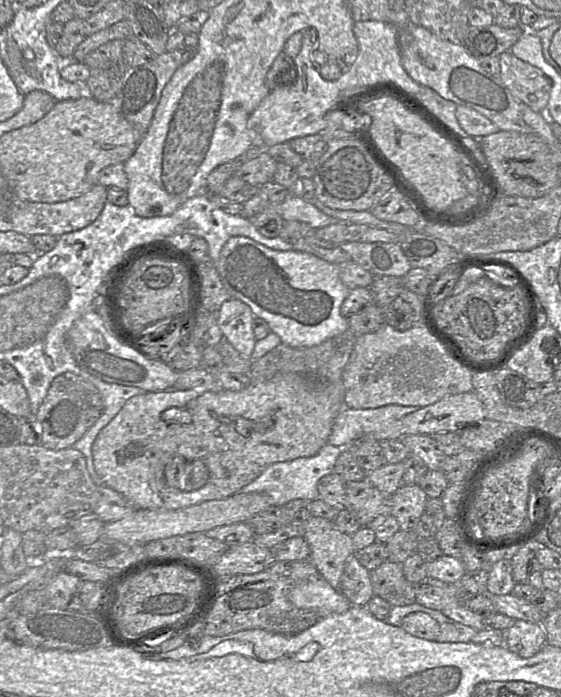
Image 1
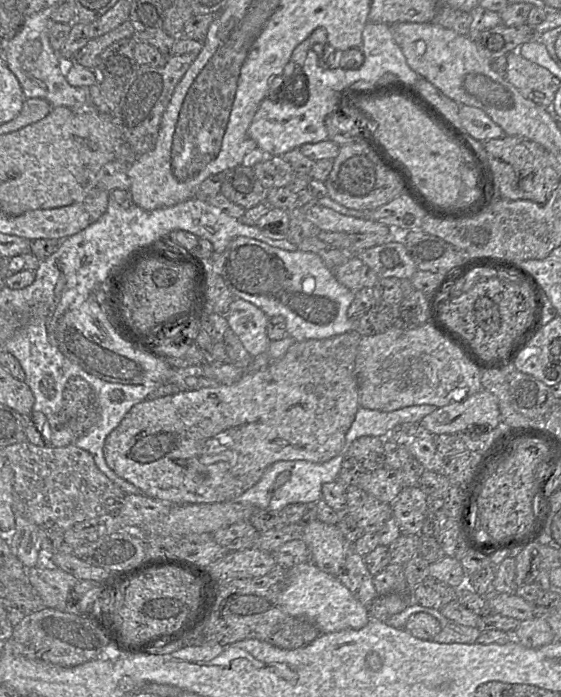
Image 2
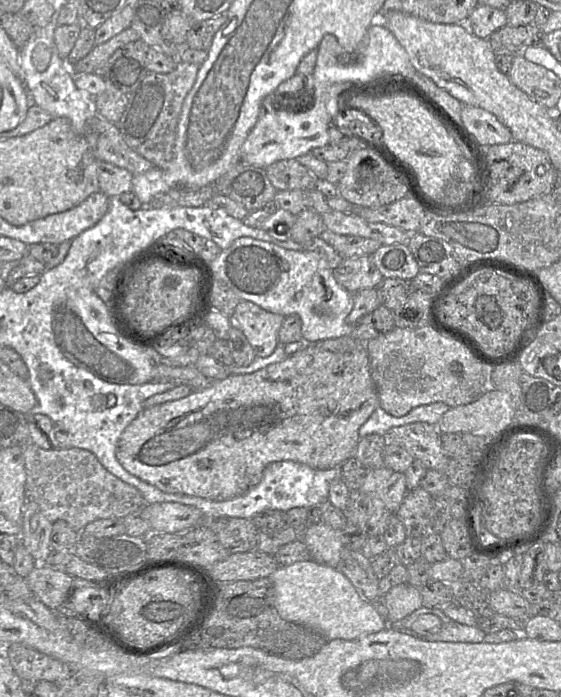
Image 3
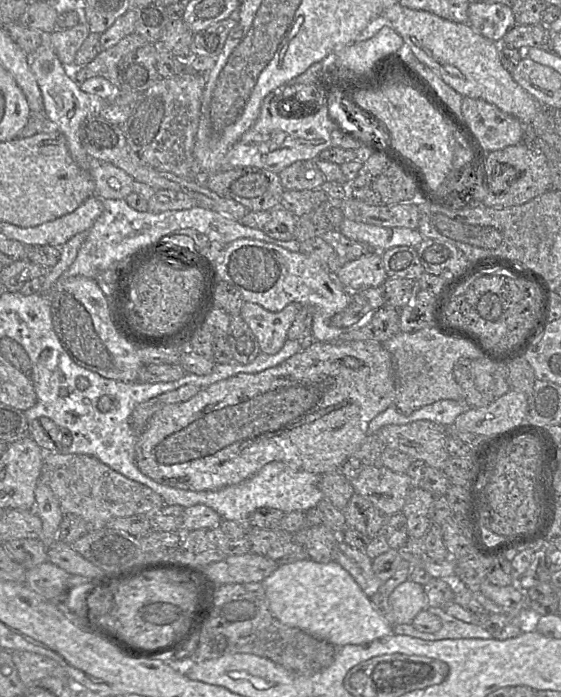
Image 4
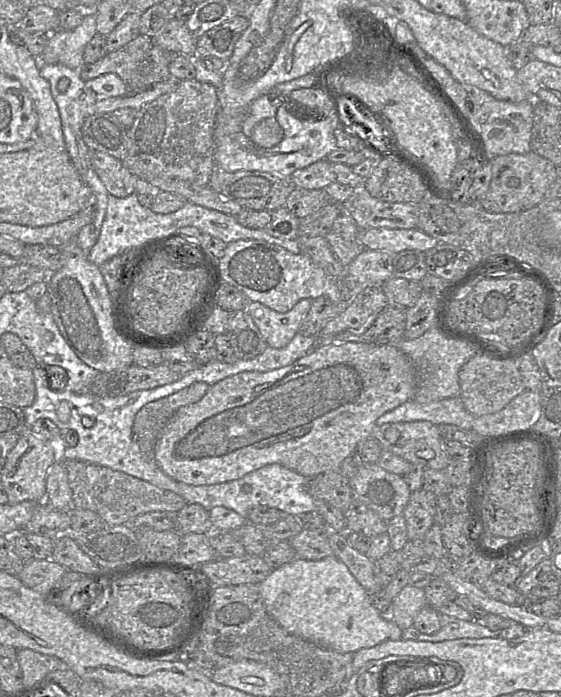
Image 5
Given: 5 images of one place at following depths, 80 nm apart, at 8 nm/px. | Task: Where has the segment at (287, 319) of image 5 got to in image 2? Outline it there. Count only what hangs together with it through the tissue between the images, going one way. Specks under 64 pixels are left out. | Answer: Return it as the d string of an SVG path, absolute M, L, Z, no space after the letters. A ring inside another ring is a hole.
M234 299L225 315L229 329L239 338L247 352L256 357L266 353L271 340L267 337L267 324L269 317L257 306L243 299Z

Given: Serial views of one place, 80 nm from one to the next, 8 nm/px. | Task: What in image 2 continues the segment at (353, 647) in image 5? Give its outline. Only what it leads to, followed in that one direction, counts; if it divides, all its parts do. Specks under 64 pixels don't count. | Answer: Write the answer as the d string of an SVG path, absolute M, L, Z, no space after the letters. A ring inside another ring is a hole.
M310 560L287 570L286 585L280 607L288 614L312 621L322 633L360 629L371 619L368 606L363 605L337 576L318 568Z

